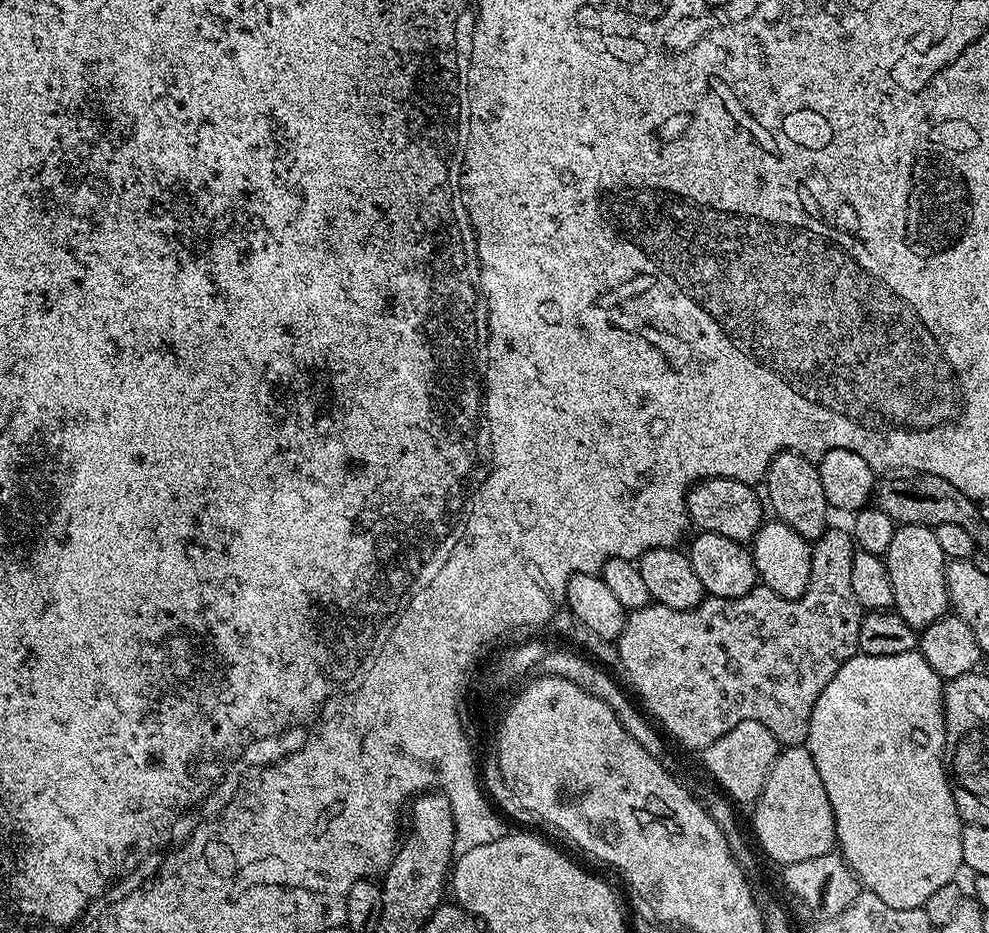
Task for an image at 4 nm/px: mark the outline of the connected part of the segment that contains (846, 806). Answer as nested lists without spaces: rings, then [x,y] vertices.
[[[919,651],[906,654],[890,654],[889,656],[865,656],[857,654],[850,657],[845,664],[830,678],[826,690],[814,702],[814,710],[810,714],[810,730],[806,741],[808,753],[814,758],[814,766],[818,766],[818,775],[822,777],[822,786],[826,786],[826,798],[830,798],[830,806],[834,810],[836,823],[836,843],[844,861],[852,867],[859,883],[869,892],[873,892],[886,902],[887,906],[896,908],[919,908],[934,894],[934,890],[953,883],[957,879],[956,871],[961,871],[962,858],[962,821],[952,793],[952,785],[944,758],[944,684],[926,662]]]

